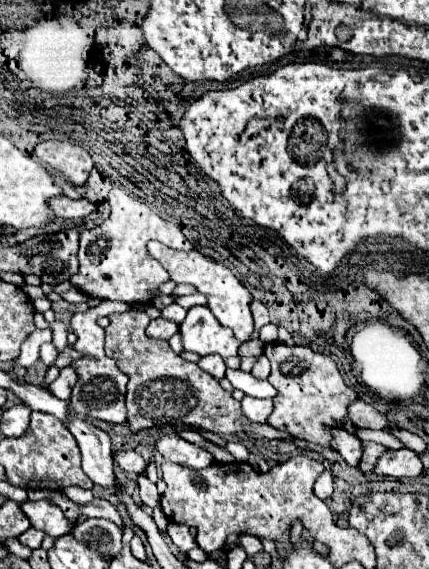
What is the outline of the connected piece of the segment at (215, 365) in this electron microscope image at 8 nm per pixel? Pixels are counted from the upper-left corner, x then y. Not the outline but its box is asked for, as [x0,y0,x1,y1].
[199,354,225,380]

